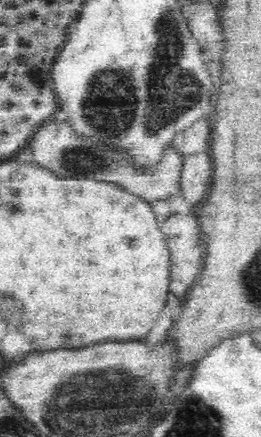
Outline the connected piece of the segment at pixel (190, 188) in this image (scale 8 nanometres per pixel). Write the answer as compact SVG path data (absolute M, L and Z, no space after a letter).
M208 151L183 158L179 194L195 204L209 193L213 165Z

